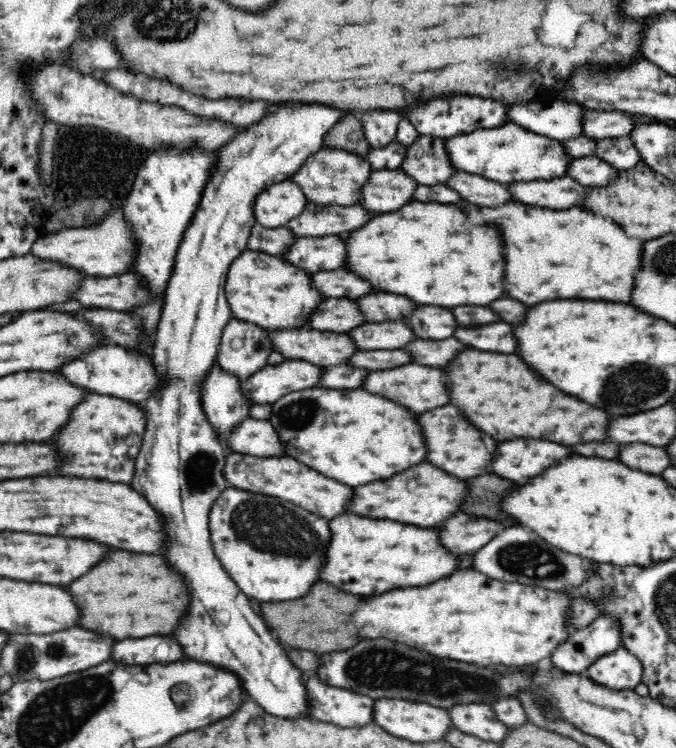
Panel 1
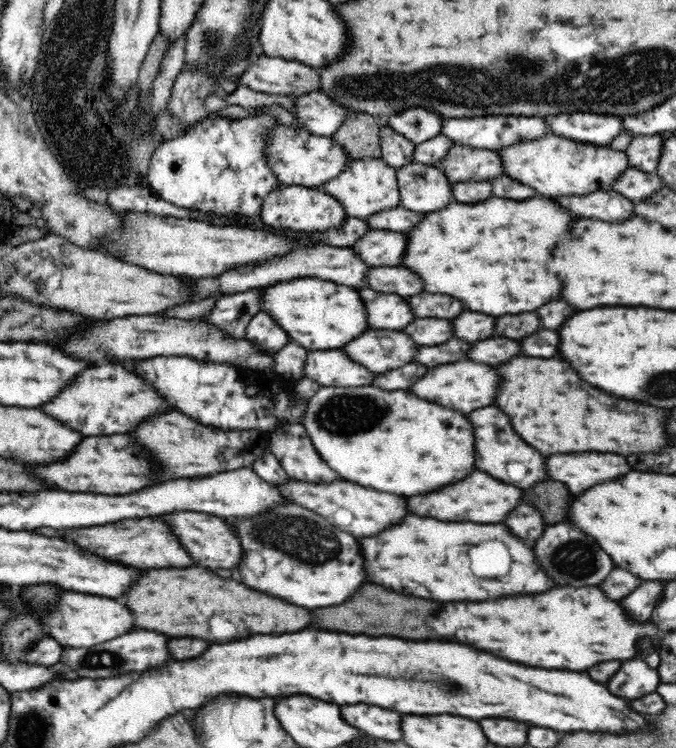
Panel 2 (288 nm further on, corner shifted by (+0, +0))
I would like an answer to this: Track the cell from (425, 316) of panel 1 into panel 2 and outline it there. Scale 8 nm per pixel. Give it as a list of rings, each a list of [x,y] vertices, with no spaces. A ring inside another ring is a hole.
[[[470,310],[468,314],[454,320],[454,330],[460,338],[474,344],[474,342],[494,338],[498,334],[498,320],[488,314],[478,314]]]

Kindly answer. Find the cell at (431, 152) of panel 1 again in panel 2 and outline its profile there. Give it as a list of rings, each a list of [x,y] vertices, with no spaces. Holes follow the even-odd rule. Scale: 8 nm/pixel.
[[[452,144],[448,156],[438,168],[450,178],[450,182],[492,182],[506,176],[504,160],[494,150],[480,150],[472,146]]]

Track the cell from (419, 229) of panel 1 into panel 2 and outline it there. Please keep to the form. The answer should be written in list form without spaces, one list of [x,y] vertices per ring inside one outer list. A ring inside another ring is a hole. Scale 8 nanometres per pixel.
[[[496,196],[476,204],[452,202],[444,210],[426,214],[420,226],[416,226],[408,234],[408,254],[404,258],[404,264],[410,266],[408,270],[414,270],[426,280],[428,292],[452,294],[464,300],[470,310],[492,316],[534,312],[540,306],[562,298],[562,280],[554,272],[550,272],[548,260],[552,258],[558,242],[572,232],[576,220],[580,218],[574,216],[570,210],[562,208],[558,202],[554,202],[554,198],[544,196],[520,202]]]

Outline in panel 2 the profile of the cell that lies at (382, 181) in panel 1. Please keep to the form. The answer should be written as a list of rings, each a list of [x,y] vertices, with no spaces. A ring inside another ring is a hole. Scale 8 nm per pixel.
[[[412,162],[396,170],[402,208],[412,212],[432,214],[444,210],[452,202],[458,202],[450,178],[438,166],[426,166]]]

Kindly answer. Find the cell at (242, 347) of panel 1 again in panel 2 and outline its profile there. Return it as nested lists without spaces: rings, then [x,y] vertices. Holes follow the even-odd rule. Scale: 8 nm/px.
[[[258,312],[246,330],[246,338],[248,342],[254,342],[260,350],[278,354],[284,346],[288,346],[292,342],[292,338],[288,336],[288,332],[278,326],[278,322],[268,314],[268,312]]]

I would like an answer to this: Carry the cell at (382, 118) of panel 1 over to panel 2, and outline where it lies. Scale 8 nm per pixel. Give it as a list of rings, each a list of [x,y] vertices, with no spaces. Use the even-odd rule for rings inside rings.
[[[380,128],[380,140],[382,140],[382,160],[394,166],[396,170],[402,166],[408,166],[414,162],[414,150],[416,144],[402,134],[394,132],[392,128]]]

